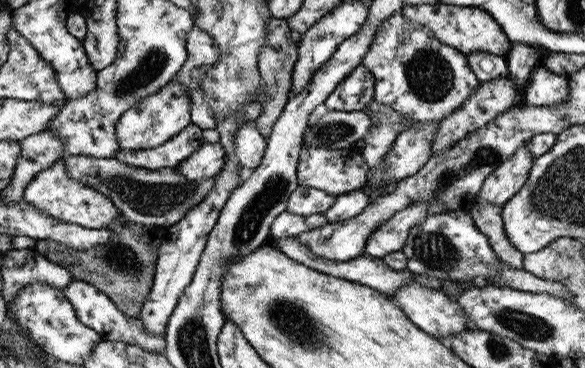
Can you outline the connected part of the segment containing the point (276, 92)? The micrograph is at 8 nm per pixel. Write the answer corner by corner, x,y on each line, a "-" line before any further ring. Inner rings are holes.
272,17
267,41
259,55
259,71
262,73
264,83
264,90
262,92
267,92
267,100
262,103
262,115
254,121
256,129
260,131
260,134
262,134
266,140
268,140
268,137
272,134
275,123
279,119
280,114
283,113
288,100
291,98
292,74
294,73
295,63
298,59
298,44
296,44
295,41
291,41
290,25
287,23
287,19
276,19

